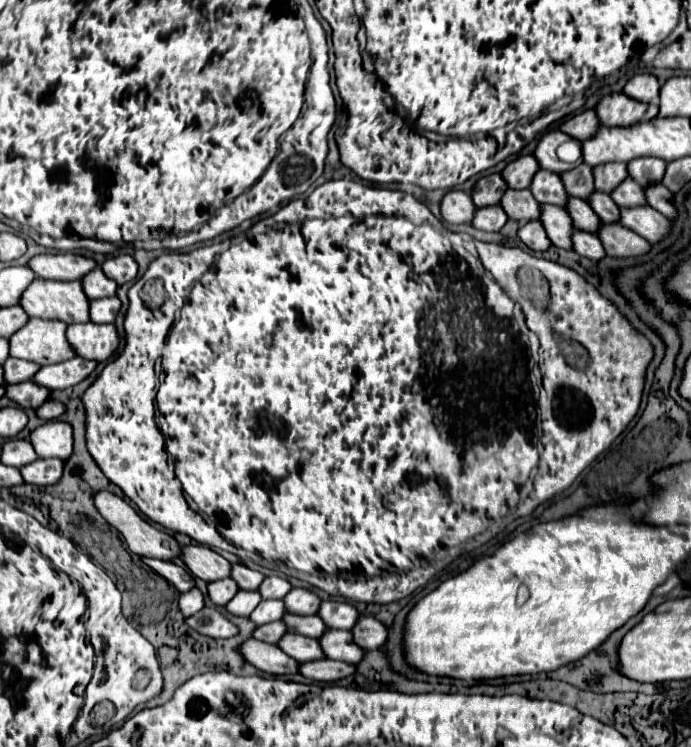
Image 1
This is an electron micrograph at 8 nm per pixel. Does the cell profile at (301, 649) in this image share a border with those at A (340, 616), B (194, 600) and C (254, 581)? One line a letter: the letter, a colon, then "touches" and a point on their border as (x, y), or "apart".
A: apart
B: apart
C: apart

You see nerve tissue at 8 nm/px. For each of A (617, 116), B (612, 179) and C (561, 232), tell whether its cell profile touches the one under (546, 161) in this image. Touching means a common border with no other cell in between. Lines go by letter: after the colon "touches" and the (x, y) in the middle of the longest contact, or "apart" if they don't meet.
A: apart
B: apart
C: apart

